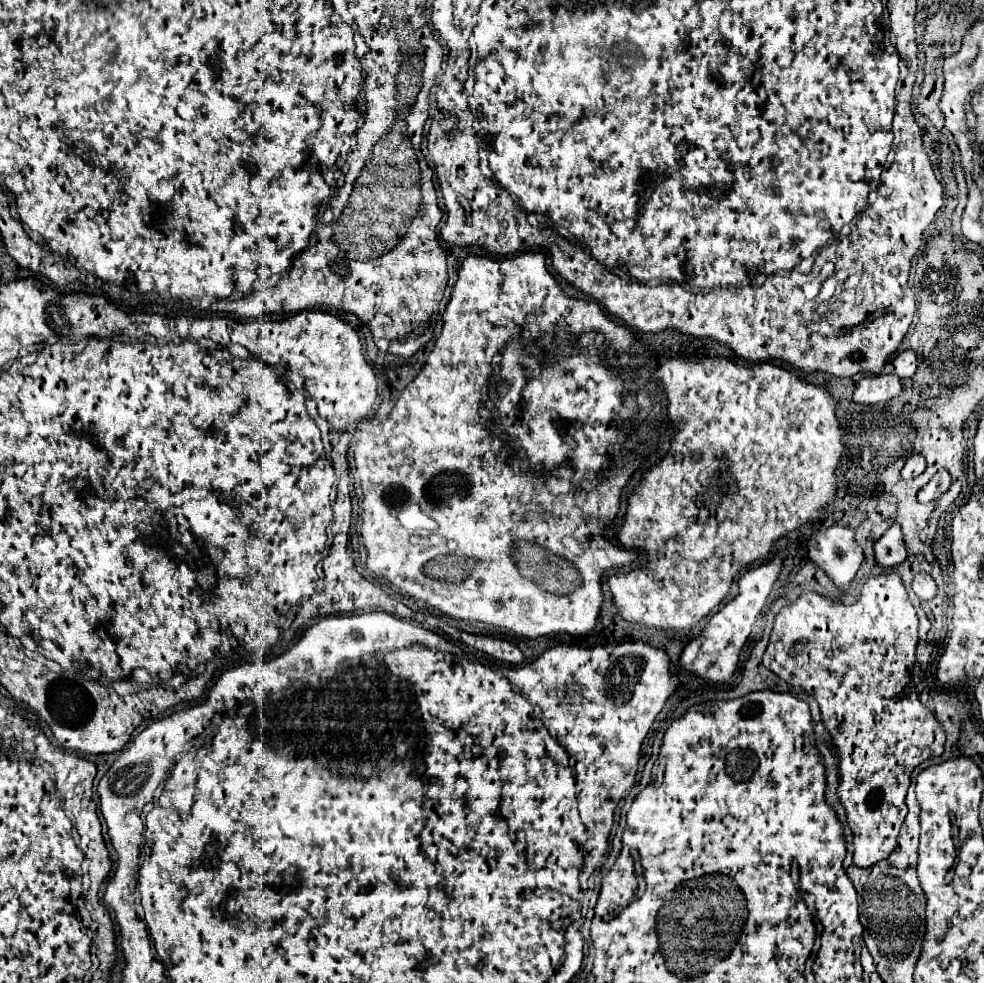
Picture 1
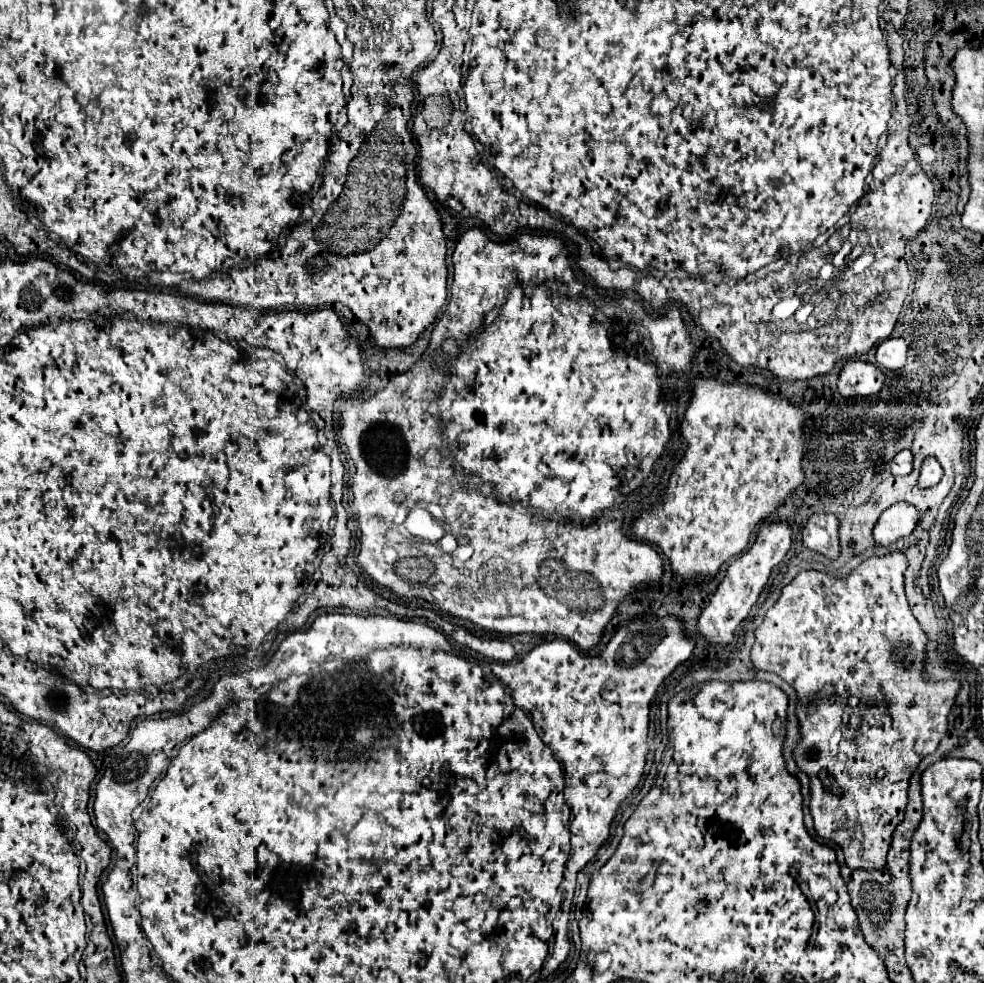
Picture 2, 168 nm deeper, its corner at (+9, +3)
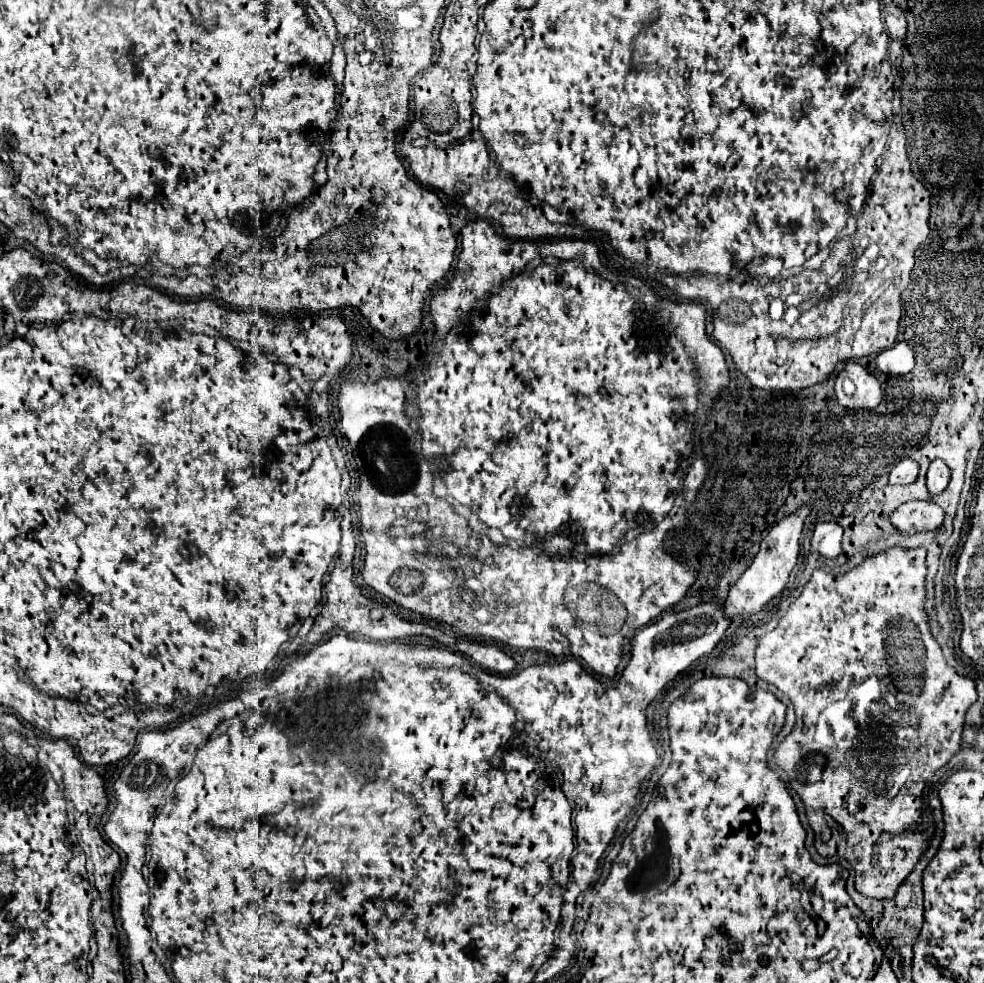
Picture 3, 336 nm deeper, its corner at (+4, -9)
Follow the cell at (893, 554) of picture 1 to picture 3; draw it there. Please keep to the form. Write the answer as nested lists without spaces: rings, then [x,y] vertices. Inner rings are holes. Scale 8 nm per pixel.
[[[907,502],[891,514],[891,524],[905,536],[933,532],[943,522],[943,510],[933,502]]]

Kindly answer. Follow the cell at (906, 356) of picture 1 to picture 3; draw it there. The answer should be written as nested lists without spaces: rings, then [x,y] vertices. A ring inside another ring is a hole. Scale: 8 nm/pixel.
[[[897,342],[893,348],[883,350],[877,358],[875,358],[875,366],[877,370],[881,370],[883,374],[889,376],[905,376],[913,370],[913,350],[907,346],[907,342]]]

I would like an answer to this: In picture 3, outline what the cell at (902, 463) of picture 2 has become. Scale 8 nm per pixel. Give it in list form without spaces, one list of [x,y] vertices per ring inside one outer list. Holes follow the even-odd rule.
[[[903,458],[889,472],[889,484],[911,484],[911,482],[915,482],[917,472],[919,472],[919,464],[913,458]]]

